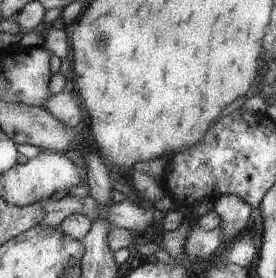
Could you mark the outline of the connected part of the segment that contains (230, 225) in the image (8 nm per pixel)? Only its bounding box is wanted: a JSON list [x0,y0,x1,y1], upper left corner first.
[214,195,252,245]

